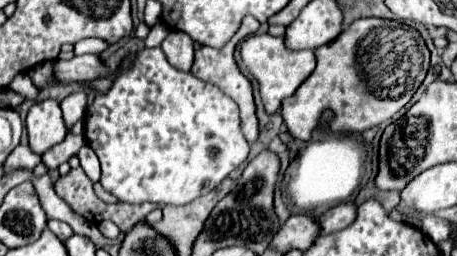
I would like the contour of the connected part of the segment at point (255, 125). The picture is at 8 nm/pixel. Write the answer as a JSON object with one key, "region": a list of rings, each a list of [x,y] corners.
{"region":[[[245,16],[241,28],[237,30],[237,34],[233,36],[233,40],[229,40],[229,44],[225,44],[225,48],[221,48],[221,52],[217,52],[215,48],[205,48],[205,46],[197,48],[197,50],[195,50],[195,62],[193,62],[193,68],[191,68],[191,72],[193,72],[197,78],[219,86],[225,94],[229,94],[229,96],[237,102],[237,106],[239,106],[239,110],[241,110],[243,134],[245,134],[245,138],[247,138],[249,144],[253,144],[253,142],[257,140],[257,136],[259,136],[259,120],[257,120],[257,116],[255,116],[253,86],[251,86],[251,82],[249,82],[249,78],[241,74],[241,70],[239,70],[239,66],[237,66],[237,62],[235,62],[235,48],[237,48],[237,44],[239,44],[245,36],[255,34],[257,28],[259,28],[259,22],[257,22],[253,16]]]}

